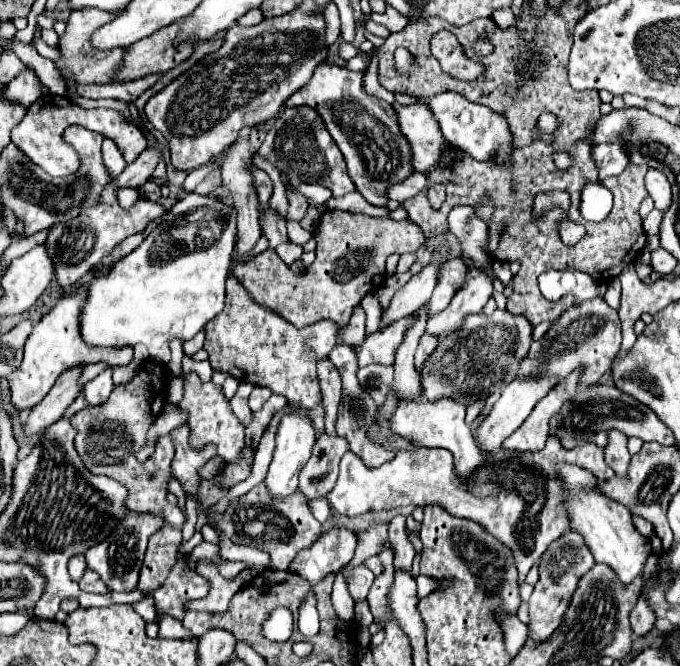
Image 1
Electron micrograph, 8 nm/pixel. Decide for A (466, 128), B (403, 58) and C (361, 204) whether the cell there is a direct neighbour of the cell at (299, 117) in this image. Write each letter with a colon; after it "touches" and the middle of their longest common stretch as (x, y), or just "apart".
A: apart
B: apart
C: touches (344, 195)

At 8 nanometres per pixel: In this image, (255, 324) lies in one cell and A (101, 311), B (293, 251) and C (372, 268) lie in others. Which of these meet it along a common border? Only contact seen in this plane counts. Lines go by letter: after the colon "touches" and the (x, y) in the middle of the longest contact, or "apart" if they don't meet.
A: touches (224, 303)
B: apart
C: touches (277, 312)

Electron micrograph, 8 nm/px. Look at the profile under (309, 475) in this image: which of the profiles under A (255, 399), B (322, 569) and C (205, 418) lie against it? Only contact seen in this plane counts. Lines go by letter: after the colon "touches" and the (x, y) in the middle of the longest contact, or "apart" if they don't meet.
A: apart
B: apart
C: apart

